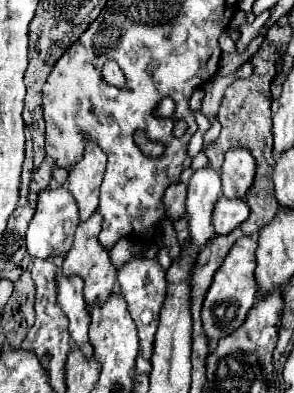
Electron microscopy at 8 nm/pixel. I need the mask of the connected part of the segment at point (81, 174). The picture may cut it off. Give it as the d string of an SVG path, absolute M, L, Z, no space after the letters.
M87 142L81 162L77 162L69 170L69 186L67 188L79 202L81 220L87 220L97 210L99 186L103 180L105 164L107 164L105 152L95 142Z

